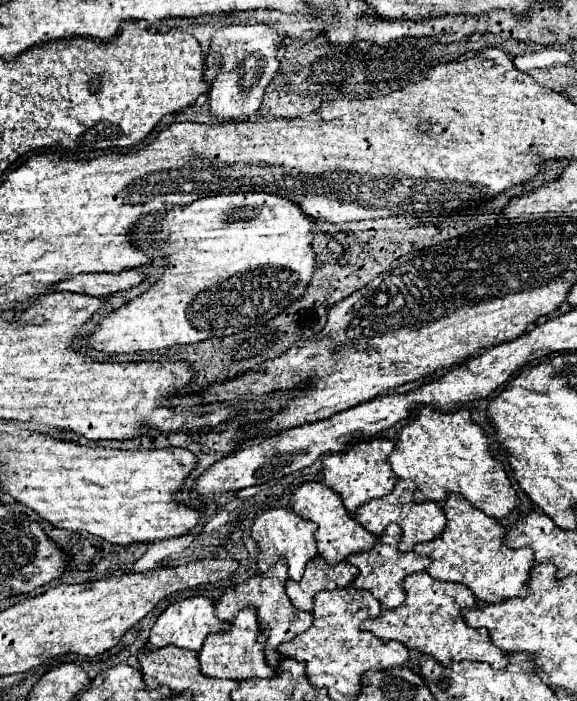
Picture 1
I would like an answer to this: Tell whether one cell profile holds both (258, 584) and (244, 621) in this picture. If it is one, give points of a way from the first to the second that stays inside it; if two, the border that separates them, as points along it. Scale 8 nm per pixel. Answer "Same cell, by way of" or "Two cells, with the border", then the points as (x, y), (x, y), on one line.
Two cells, with the border (231, 622), (244, 607), (255, 607), (260, 627), (265, 634), (263, 641)

